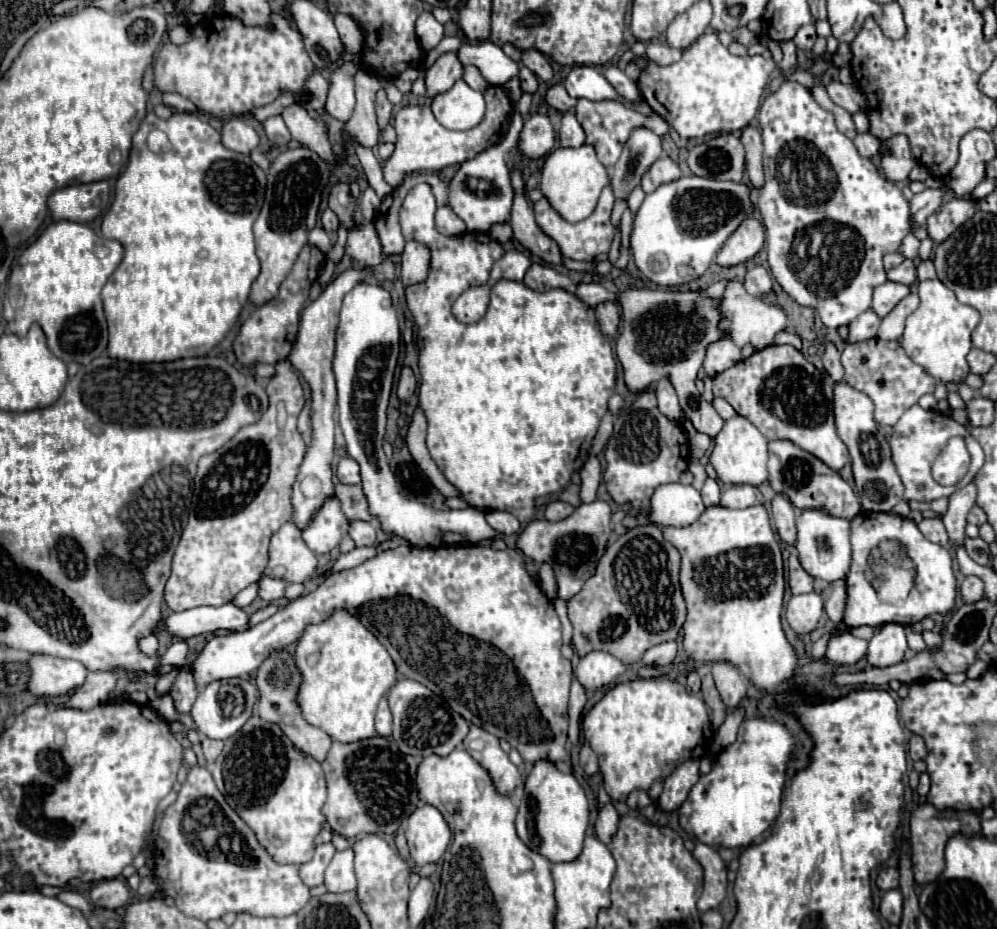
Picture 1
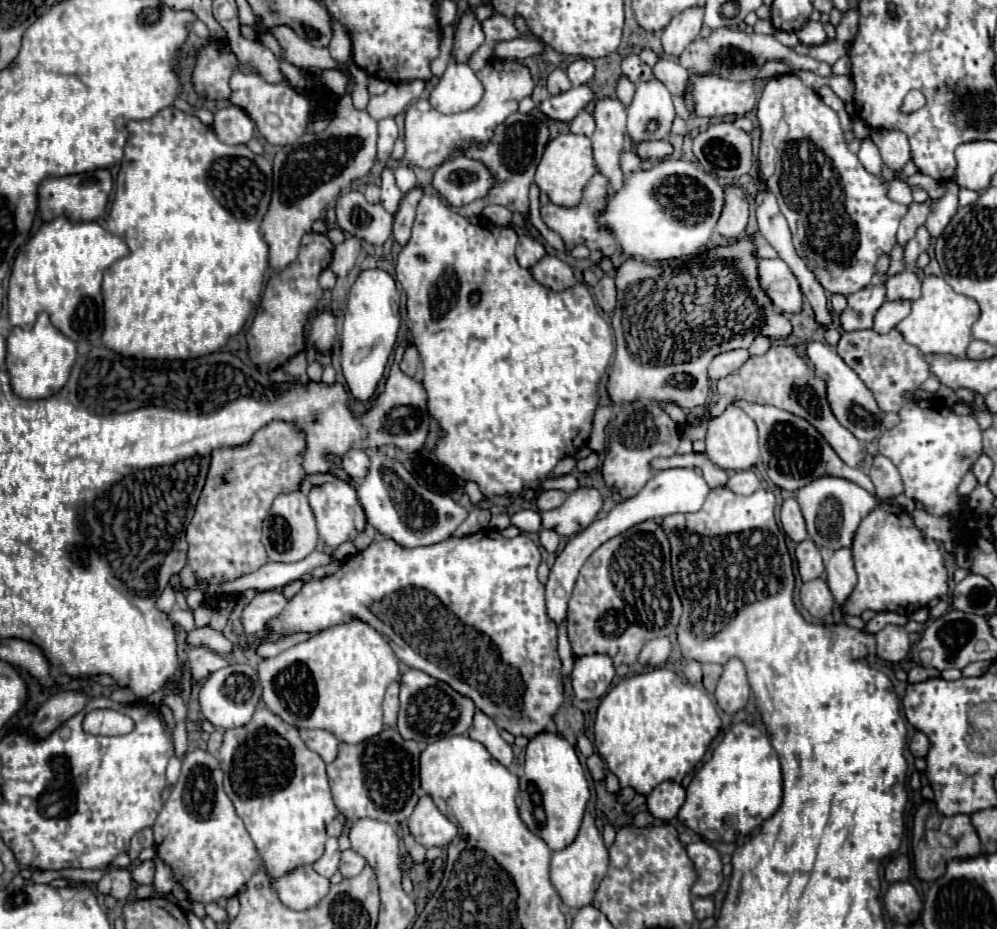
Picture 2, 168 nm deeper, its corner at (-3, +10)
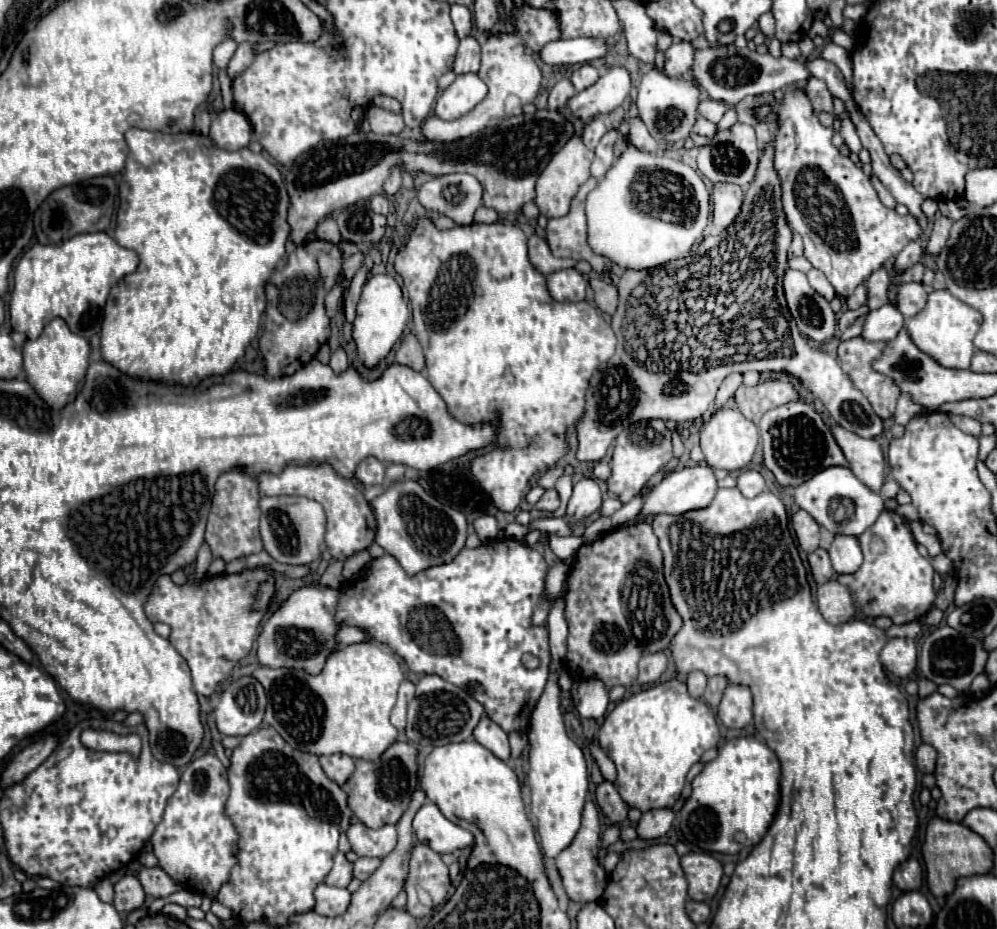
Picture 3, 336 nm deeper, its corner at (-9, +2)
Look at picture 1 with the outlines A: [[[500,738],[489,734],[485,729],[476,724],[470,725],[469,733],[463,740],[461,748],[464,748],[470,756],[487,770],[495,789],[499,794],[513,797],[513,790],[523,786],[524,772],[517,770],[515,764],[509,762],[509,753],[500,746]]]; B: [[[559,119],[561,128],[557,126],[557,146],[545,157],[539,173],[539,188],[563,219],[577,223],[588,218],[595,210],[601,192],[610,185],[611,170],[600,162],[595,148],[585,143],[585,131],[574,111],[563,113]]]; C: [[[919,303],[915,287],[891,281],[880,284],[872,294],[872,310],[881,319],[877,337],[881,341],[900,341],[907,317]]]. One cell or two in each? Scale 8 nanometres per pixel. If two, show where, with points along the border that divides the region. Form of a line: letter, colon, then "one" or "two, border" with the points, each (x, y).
A: one
B: two, border (584, 143), (571, 147), (557, 146)
C: two, border (911, 288), (909, 293), (881, 319)

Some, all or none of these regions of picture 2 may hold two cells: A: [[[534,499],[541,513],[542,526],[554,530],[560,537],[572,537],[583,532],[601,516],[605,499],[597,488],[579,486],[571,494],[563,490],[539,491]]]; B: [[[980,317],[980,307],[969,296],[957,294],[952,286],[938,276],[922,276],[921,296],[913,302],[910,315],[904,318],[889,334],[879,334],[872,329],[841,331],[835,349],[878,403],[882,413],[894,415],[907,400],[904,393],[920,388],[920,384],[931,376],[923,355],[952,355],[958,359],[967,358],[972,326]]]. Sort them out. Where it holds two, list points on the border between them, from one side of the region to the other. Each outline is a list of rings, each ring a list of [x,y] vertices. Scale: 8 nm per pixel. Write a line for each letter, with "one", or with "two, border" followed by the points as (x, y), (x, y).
A: two, border (567, 494), (559, 506), (544, 510), (541, 513)
B: two, border (896, 327), (901, 335), (909, 343), (912, 343), (922, 355)

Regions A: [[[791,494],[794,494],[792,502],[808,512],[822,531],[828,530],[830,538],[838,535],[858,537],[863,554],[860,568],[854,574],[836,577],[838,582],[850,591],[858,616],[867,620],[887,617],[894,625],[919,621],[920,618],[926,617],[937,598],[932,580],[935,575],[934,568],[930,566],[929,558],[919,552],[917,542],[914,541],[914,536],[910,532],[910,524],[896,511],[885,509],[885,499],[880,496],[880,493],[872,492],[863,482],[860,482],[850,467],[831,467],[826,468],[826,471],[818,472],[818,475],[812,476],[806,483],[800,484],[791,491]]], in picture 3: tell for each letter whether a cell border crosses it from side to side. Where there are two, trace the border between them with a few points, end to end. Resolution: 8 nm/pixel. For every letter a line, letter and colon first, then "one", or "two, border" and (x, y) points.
A: two, border (884, 508), (877, 518), (863, 532), (856, 536)

